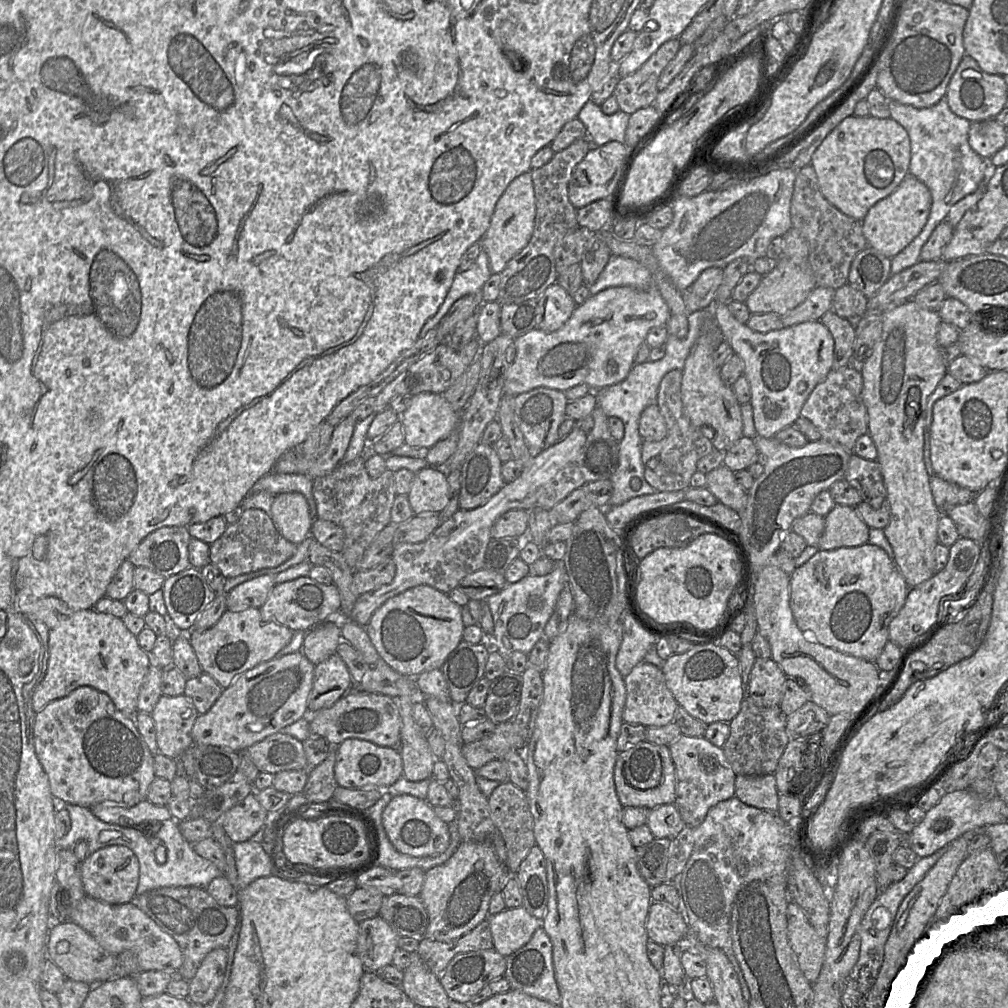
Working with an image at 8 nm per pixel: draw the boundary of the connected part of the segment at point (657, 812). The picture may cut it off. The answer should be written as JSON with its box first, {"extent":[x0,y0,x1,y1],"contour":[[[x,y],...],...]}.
{"extent":[646,804,686,839],"contour":[[[674,804],[651,809],[646,825],[655,839],[673,839],[686,827]]]}

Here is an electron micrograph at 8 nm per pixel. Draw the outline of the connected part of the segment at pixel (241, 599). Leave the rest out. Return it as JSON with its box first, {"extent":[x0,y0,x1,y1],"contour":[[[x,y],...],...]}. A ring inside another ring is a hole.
{"extent":[226,574,276,612],"contour":[[[267,574],[245,581],[226,595],[227,610],[239,612],[248,608],[260,608],[276,585],[275,576]]]}

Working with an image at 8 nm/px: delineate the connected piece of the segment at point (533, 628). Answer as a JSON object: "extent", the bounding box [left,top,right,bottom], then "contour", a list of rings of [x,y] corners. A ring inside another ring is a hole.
{"extent":[479,564,566,660],"contour":[[[556,564],[547,575],[527,575],[516,583],[507,584],[500,592],[485,600],[479,600],[488,604],[492,614],[494,630],[491,637],[486,639],[492,649],[497,650],[505,660],[515,651],[528,655],[544,635],[545,626],[565,586],[565,576],[566,572],[562,565]]]}

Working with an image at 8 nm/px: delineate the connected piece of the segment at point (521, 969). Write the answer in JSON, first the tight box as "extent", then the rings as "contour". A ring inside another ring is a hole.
{"extent":[503,927,561,1005],"contour":[[[539,927],[527,944],[505,957],[505,960],[506,970],[503,977],[508,981],[511,989],[560,1005],[561,995],[555,979],[552,943],[543,928]]]}

